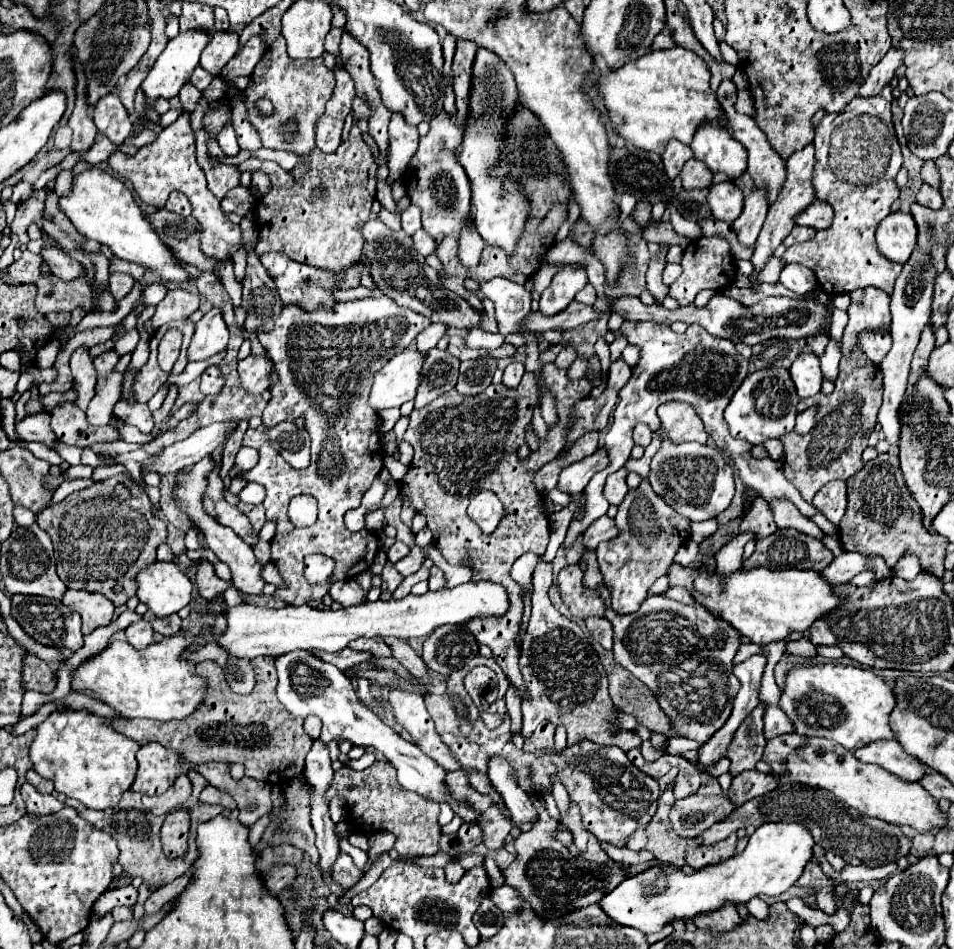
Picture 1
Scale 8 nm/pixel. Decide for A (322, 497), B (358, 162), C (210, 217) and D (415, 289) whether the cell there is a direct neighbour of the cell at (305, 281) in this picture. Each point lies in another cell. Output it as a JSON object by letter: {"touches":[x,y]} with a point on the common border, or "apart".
{"A":{"touches":[311,311]},"B":{"touches":[312,265]},"C":"apart","D":{"touches":[367,260]}}

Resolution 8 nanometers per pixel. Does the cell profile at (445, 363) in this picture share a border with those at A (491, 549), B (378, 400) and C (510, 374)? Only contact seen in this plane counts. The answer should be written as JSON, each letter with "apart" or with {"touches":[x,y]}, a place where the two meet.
{"A":{"touches":[433,399]},"B":{"touches":[420,376]},"C":"apart"}

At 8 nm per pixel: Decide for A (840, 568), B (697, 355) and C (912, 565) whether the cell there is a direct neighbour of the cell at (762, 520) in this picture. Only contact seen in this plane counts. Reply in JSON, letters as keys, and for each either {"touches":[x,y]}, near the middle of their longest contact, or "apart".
{"A":"apart","B":{"touches":[764,498]},"C":"apart"}

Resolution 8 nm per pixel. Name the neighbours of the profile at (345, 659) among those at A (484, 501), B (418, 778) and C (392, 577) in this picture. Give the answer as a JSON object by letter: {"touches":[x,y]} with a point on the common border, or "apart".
{"A":"apart","B":{"touches":[327,661]},"C":"apart"}

